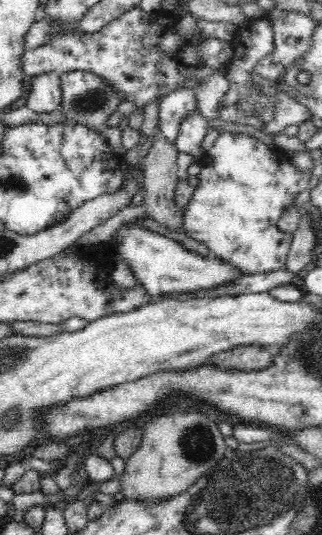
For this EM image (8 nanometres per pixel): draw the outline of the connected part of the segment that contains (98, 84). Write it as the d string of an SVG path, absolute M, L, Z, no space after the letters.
M76 70L61 75L62 102L61 110L72 123L83 124L101 134L113 147L114 150L124 152L125 148L121 143L122 131L118 127L106 124L108 118L118 110L123 101L120 92L114 89L110 81L99 78L92 72Z

